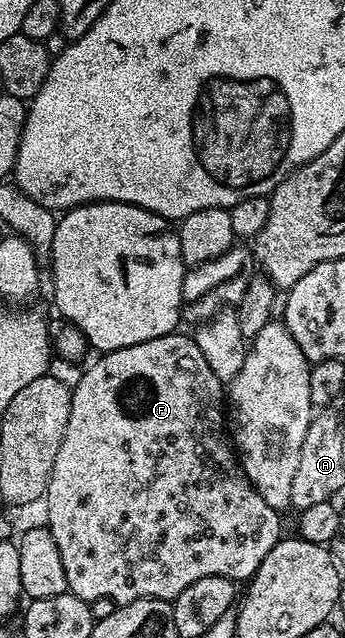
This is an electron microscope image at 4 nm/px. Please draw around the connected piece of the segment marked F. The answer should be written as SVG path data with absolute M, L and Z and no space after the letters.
M182 333L165 334L156 340L144 340L144 344L132 344L128 348L103 353L83 372L82 379L76 384L73 383L70 391L68 428L64 428L64 440L60 440L60 452L56 452L56 464L52 464L52 476L48 480L48 488L44 495L44 503L46 502L46 518L44 518L44 522L52 532L52 540L56 540L56 548L60 548L60 560L64 564L67 591L85 602L92 603L101 598L112 600L115 604L125 604L136 600L144 600L145 598L172 600L176 596L180 596L180 592L184 592L184 588L188 588L188 584L196 584L196 580L204 580L204 576L224 576L232 579L235 584L242 584L254 575L256 568L260 568L260 564L264 564L264 556L268 556L268 552L272 552L272 548L283 537L282 522L278 519L281 518L279 511L268 508L268 504L264 504L264 499L261 498L260 492L256 492L256 488L252 488L248 476L242 470L242 463L238 461L235 447L228 437L228 422L224 417L224 384L212 372L212 368L208 368L208 360L204 360L204 356L200 353L200 348L195 344L193 337L189 333Z

